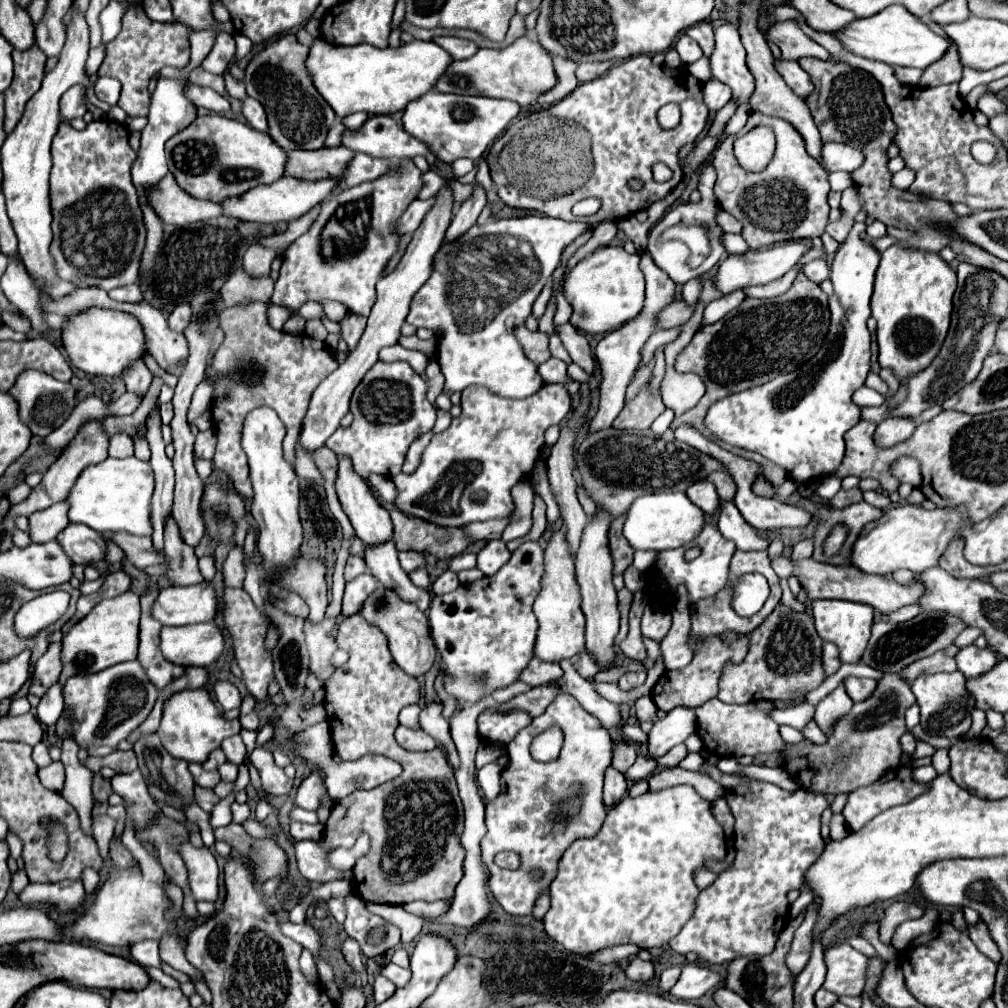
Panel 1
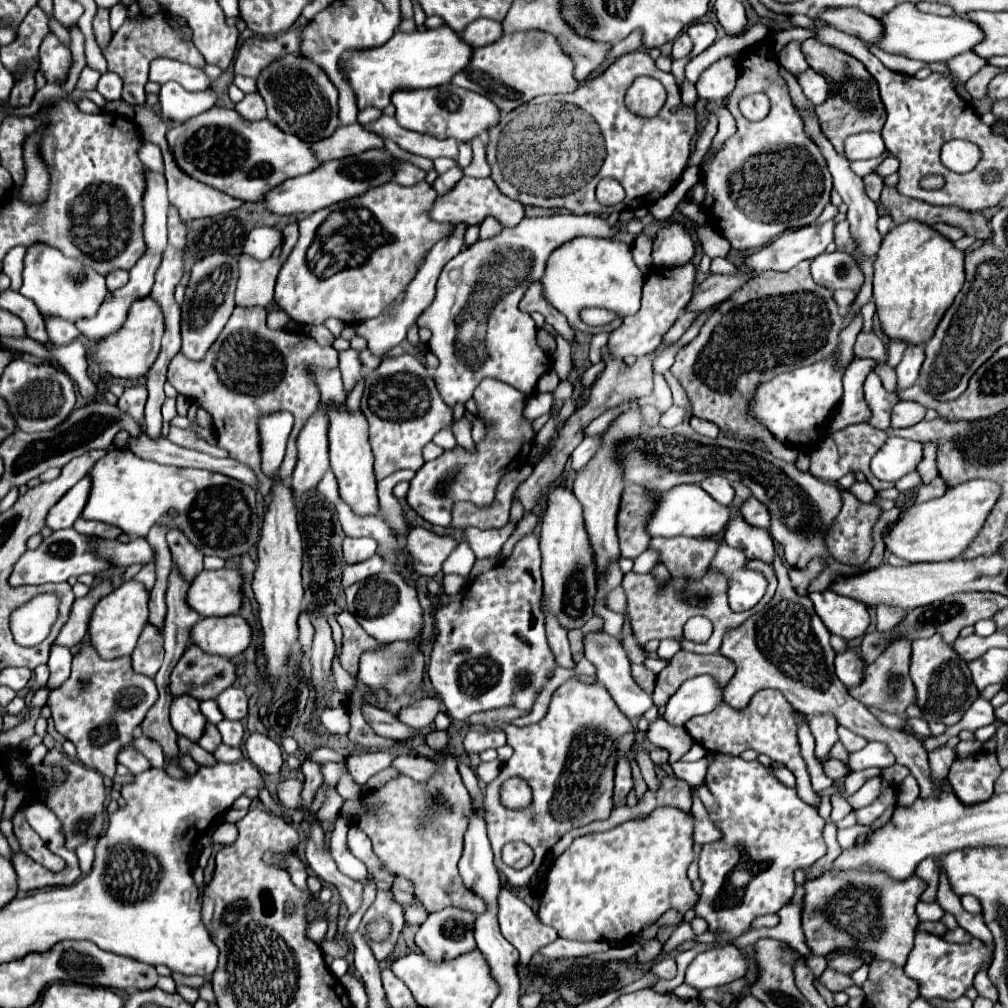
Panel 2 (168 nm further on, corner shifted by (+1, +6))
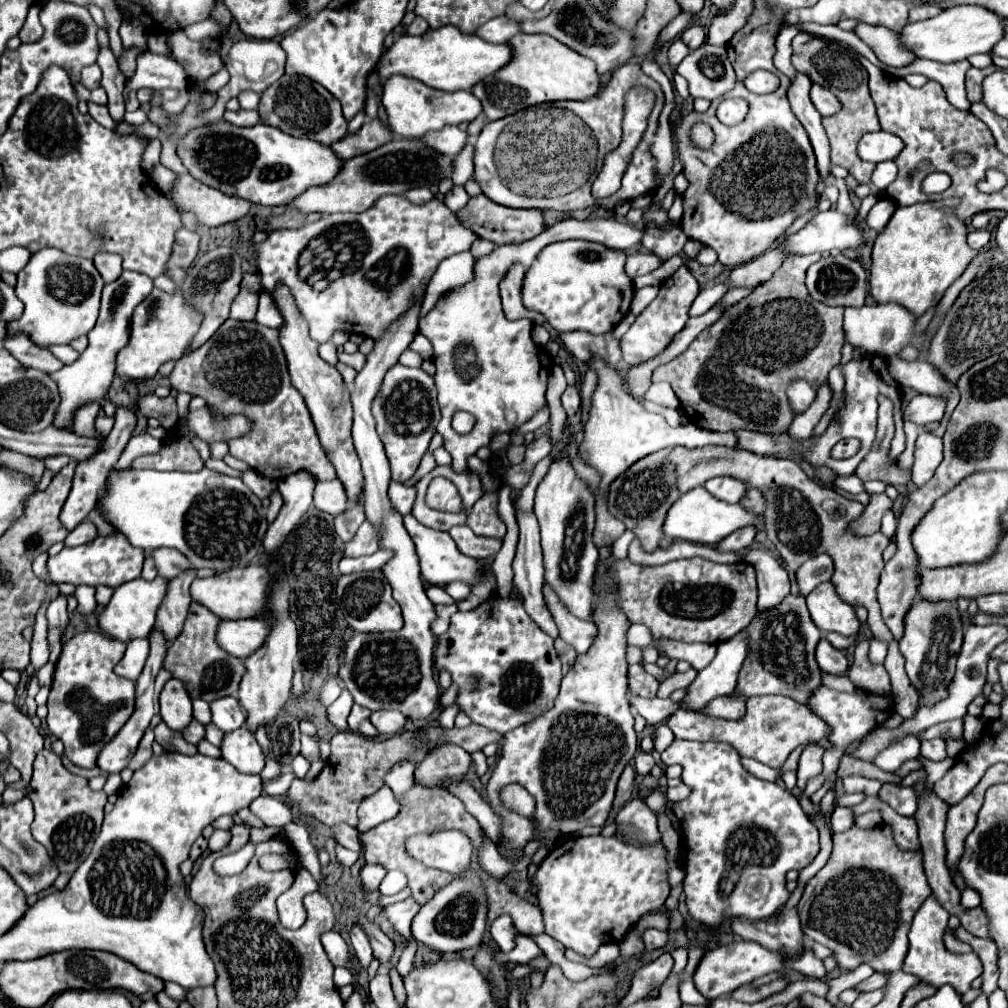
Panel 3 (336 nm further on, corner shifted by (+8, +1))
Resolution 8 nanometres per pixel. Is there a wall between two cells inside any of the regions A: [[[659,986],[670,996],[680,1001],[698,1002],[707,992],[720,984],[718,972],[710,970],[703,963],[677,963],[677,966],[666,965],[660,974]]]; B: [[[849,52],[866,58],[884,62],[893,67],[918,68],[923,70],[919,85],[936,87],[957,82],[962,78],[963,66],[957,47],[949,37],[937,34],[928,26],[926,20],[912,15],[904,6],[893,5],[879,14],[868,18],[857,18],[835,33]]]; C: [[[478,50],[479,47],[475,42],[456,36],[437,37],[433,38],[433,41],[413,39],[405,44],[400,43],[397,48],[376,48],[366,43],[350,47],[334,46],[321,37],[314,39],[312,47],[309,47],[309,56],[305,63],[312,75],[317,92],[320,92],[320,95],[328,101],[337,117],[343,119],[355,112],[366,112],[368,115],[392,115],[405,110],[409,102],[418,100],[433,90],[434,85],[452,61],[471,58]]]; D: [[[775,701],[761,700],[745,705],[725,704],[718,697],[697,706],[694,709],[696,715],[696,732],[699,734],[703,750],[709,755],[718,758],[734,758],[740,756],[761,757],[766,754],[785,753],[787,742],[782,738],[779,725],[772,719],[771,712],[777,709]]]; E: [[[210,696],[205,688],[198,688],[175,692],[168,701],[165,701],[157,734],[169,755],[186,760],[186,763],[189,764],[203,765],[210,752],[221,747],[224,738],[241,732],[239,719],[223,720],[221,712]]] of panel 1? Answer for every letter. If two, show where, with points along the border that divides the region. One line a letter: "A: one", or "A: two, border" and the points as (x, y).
A: two, border (681, 964), (680, 974), (668, 993)
B: two, border (953, 43), (943, 56), (923, 70)
C: two, border (432, 41), (441, 46), (453, 60)
D: one
E: one

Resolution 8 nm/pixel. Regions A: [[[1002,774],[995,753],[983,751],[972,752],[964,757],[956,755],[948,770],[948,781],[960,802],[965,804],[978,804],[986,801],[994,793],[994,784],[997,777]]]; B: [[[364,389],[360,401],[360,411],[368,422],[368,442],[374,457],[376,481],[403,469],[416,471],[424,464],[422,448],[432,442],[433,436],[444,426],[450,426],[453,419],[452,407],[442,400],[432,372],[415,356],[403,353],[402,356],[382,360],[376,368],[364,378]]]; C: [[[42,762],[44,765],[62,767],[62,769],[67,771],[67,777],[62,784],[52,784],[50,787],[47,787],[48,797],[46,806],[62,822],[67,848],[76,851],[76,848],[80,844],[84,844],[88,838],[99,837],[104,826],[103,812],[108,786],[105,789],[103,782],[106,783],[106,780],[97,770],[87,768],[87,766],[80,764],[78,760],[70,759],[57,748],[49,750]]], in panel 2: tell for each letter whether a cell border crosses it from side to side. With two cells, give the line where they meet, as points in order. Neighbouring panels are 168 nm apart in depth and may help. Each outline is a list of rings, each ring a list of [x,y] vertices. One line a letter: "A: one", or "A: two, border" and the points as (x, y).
A: one
B: one
C: one

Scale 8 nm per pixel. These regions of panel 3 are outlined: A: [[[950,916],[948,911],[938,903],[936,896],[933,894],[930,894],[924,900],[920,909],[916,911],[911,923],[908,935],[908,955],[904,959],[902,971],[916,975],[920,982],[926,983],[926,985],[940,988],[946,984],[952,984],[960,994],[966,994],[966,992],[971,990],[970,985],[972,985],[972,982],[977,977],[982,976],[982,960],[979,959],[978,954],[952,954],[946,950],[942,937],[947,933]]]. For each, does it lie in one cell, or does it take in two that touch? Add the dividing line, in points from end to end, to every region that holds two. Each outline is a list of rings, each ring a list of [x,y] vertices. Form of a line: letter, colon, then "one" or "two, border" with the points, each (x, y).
A: one

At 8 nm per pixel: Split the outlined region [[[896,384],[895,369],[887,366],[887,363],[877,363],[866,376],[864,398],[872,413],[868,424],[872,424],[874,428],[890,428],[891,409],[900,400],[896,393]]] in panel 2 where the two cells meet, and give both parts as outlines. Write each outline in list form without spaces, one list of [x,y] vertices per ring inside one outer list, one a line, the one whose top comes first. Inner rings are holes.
[[[877,363],[872,372],[879,376],[883,388],[885,388],[887,392],[896,393],[897,376],[895,369],[887,366],[887,363]]]
[[[872,371],[864,380],[863,390],[865,401],[872,413],[868,424],[883,430],[890,428],[891,409],[900,400],[898,393],[887,392],[879,376]]]

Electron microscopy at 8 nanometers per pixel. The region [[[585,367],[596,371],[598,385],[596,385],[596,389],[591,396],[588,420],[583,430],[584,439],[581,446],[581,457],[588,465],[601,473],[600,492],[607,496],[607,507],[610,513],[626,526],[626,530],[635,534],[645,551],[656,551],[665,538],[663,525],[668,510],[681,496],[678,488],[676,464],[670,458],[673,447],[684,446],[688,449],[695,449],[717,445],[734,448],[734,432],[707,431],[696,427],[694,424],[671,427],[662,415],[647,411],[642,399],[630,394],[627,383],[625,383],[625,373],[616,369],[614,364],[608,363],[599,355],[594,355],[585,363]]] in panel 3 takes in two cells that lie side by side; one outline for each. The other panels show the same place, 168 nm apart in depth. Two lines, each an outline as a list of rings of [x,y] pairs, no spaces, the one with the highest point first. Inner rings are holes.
[[[594,355],[585,367],[596,371],[598,385],[592,393],[588,420],[583,430],[584,439],[581,446],[581,457],[588,465],[601,473],[600,492],[607,496],[608,487],[617,475],[620,475],[638,459],[665,447],[684,446],[688,449],[708,445],[734,448],[734,432],[713,432],[700,429],[694,424],[671,427],[659,413],[647,411],[642,399],[630,394],[625,383],[625,373],[616,369],[603,357]]]
[[[665,447],[665,449],[654,451],[654,453],[636,460],[632,466],[617,475],[608,487],[607,507],[610,513],[626,526],[626,530],[635,534],[642,547],[648,552],[660,548],[660,544],[665,538],[663,525],[668,510],[681,496],[676,464],[670,458],[671,451],[673,448]]]

